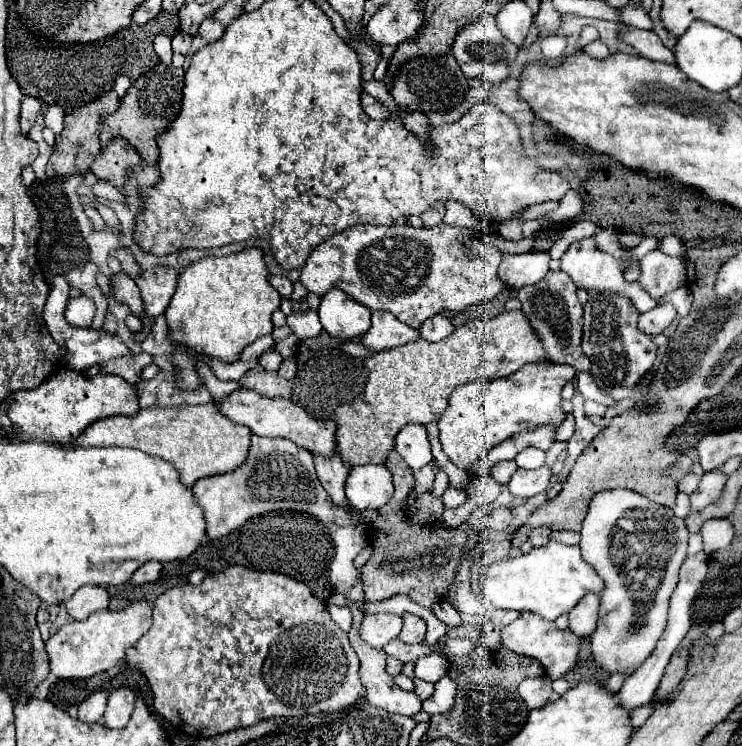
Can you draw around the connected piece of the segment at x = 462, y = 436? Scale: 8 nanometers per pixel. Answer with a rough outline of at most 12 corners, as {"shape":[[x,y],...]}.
{"shape":[[528,363],[456,387],[438,421],[460,467],[504,439],[560,425],[570,365]]}

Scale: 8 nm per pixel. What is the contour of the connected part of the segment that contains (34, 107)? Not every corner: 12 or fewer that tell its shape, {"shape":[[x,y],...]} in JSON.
{"shape":[[36,97],[22,99],[20,127],[28,131],[42,109],[44,101]]}

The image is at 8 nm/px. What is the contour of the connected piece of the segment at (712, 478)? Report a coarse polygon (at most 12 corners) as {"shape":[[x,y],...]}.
{"shape":[[704,473],[698,489],[690,495],[690,509],[716,503],[726,475]]}

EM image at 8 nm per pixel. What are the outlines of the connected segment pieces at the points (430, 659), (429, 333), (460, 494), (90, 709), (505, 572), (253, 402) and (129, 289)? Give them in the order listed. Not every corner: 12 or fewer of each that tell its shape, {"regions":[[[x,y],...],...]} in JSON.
{"regions":[[[424,655],[416,661],[416,677],[436,683],[448,671],[440,655]],[[434,315],[418,331],[426,341],[440,341],[454,331],[446,317]],[[448,487],[442,497],[445,508],[452,509],[466,501],[464,489]],[[94,691],[78,705],[80,721],[102,721],[108,691]],[[578,545],[492,563],[482,593],[548,621],[604,581]],[[238,389],[218,411],[260,437],[334,455],[334,421],[290,399]],[[114,277],[114,297],[136,317],[144,317],[144,303],[134,279]]]}

